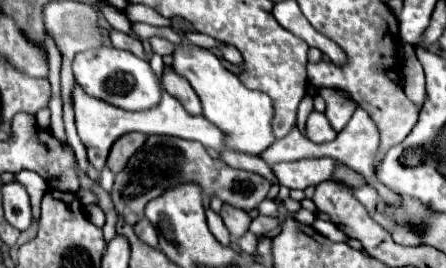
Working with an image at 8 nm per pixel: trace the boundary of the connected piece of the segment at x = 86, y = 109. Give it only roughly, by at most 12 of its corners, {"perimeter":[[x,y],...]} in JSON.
{"perimeter":[[75,82],[75,124],[87,158],[103,170],[127,132],[201,142],[217,152],[227,134],[163,92],[157,108],[129,112]]}

